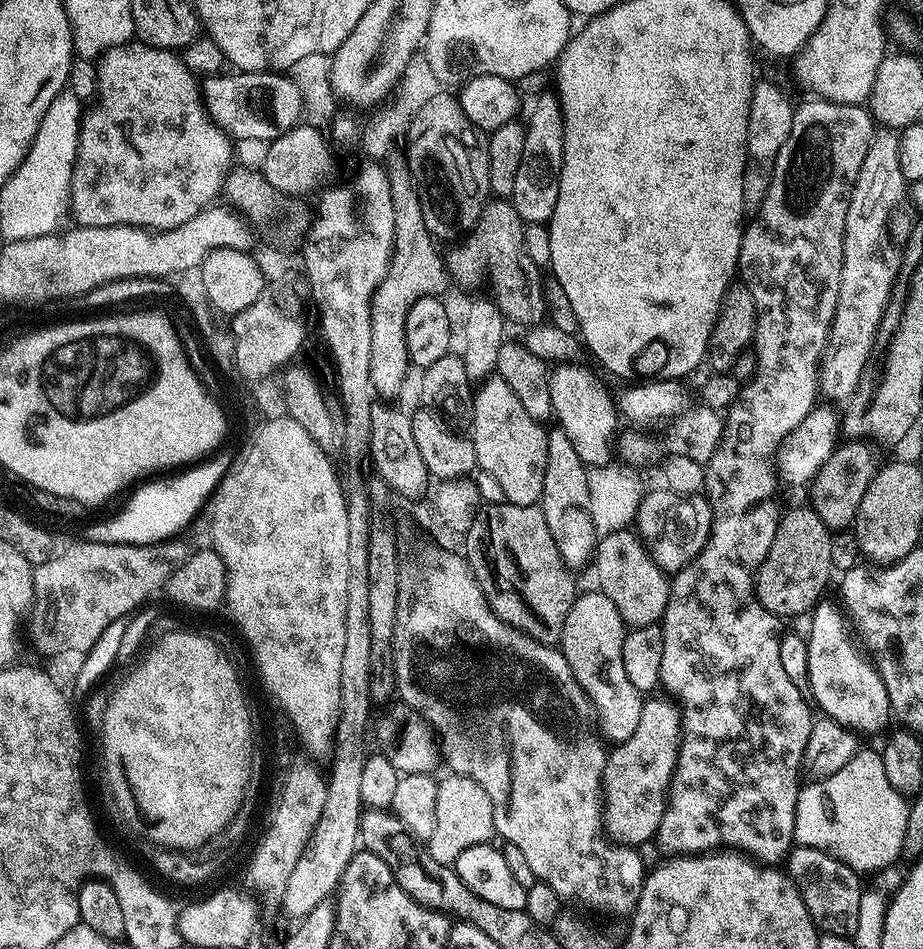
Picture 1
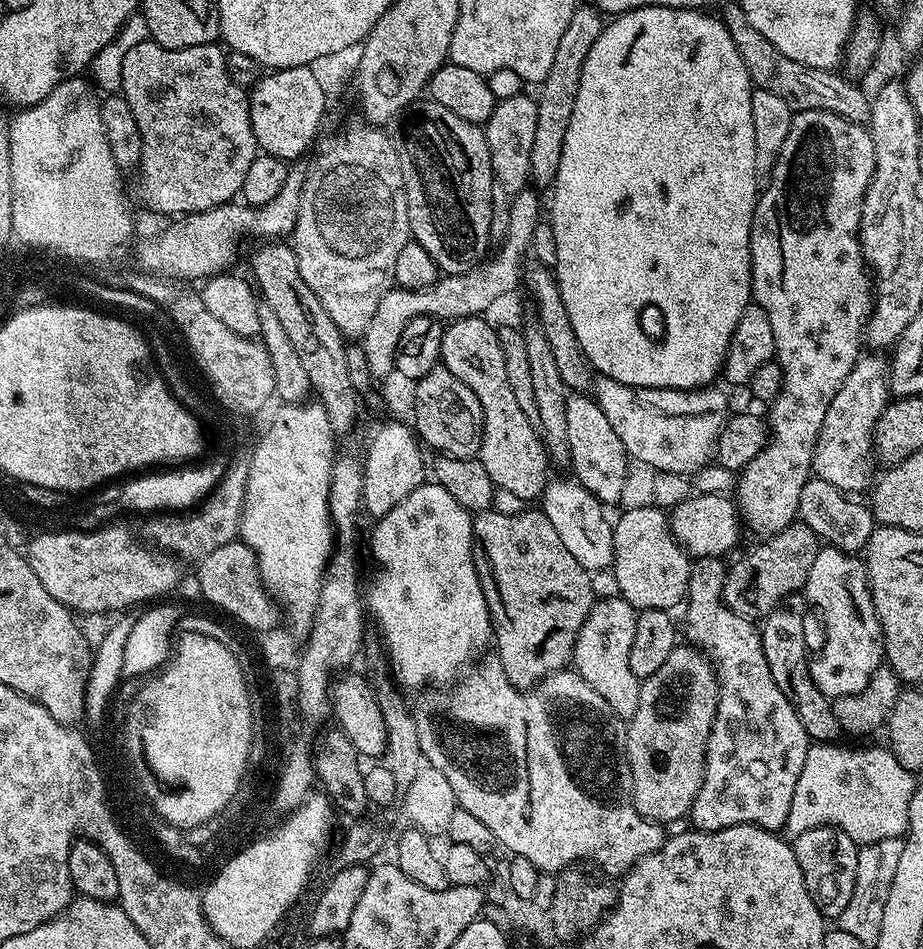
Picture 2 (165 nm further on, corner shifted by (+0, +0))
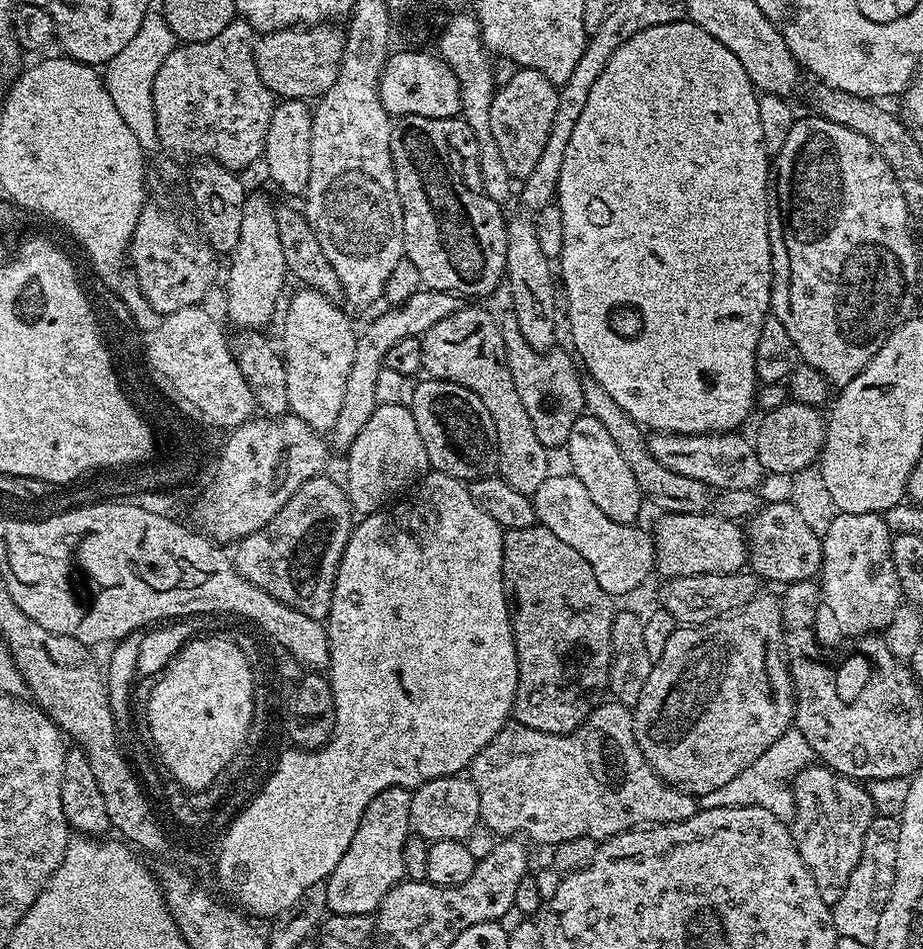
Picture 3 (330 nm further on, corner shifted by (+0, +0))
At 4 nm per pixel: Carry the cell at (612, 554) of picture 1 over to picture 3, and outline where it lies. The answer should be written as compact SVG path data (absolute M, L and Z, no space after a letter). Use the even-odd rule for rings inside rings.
M711 511L678 514L666 512L659 517L656 529L651 529L656 543L656 567L661 577L693 576L694 574L730 574L739 572L749 563L748 538L745 529L735 520L720 517Z

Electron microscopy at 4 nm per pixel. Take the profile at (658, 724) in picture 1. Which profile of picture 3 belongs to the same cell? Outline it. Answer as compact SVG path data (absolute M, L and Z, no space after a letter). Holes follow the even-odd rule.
M761 591L746 606L742 606L736 612L730 612L727 616L719 616L717 620L711 620L705 624L695 626L678 626L674 634L666 641L662 654L653 663L650 674L646 678L646 686L642 686L640 697L636 700L632 712L632 725L636 731L636 741L646 758L648 765L659 776L672 785L673 788L681 788L684 792L691 792L699 798L710 794L710 790L718 790L718 786L730 782L737 774L742 774L746 766L758 762L786 730L793 727L796 714L796 693L792 690L792 675L788 672L788 662L784 651L784 623L782 622L782 610L780 609L780 596Z

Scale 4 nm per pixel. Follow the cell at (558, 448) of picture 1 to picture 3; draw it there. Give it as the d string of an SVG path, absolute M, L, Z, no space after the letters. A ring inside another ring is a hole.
M527 215L524 216L516 216L513 220L511 217L507 221L508 237L506 238L504 274L506 288L508 284L508 296L512 299L510 314L514 318L518 318L518 330L522 330L522 338L526 338L526 342L530 342L530 346L534 346L534 350L542 352L557 343L558 280L554 275L553 261L542 254L535 223Z

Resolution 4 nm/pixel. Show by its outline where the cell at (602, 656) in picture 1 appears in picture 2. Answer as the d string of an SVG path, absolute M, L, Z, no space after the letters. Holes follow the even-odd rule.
M611 594L597 599L576 643L574 671L581 676L602 698L606 698L606 706L614 710L621 718L631 718L634 710L638 710L640 685L642 681L630 668L630 650L634 646L634 630L636 629L637 609L630 606L619 594Z

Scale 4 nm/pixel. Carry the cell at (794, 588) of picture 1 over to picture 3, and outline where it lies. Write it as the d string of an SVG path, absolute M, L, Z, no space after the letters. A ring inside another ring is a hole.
M741 570L722 574L694 574L693 576L673 576L663 581L660 588L659 607L666 609L680 626L695 626L717 620L719 616L727 616L736 612L746 602L758 595L757 577L751 571Z

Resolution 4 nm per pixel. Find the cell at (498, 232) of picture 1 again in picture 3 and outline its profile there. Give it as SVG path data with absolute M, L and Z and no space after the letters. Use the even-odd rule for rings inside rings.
M591 378L581 379L580 386L584 395L585 413L598 418L598 422L602 422L602 427L610 433L610 438L614 438L618 450L622 450L622 458L626 458L626 462L634 474L634 482L638 482L641 497L647 503L649 500L654 507L660 508L661 513L690 514L691 512L703 512L709 507L710 489L708 485L694 478L686 478L682 474L662 466L662 462L658 462L658 458L654 458L654 454L650 454L648 441L640 425L634 418L630 418L626 414L626 410L622 410L622 406L618 406L618 402L614 402L614 398L610 398L607 390L602 390L602 386L598 386L598 382Z

